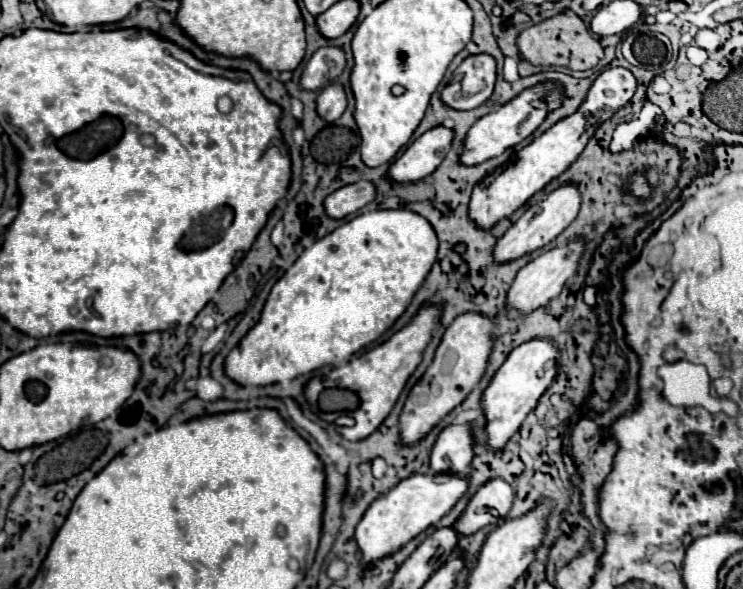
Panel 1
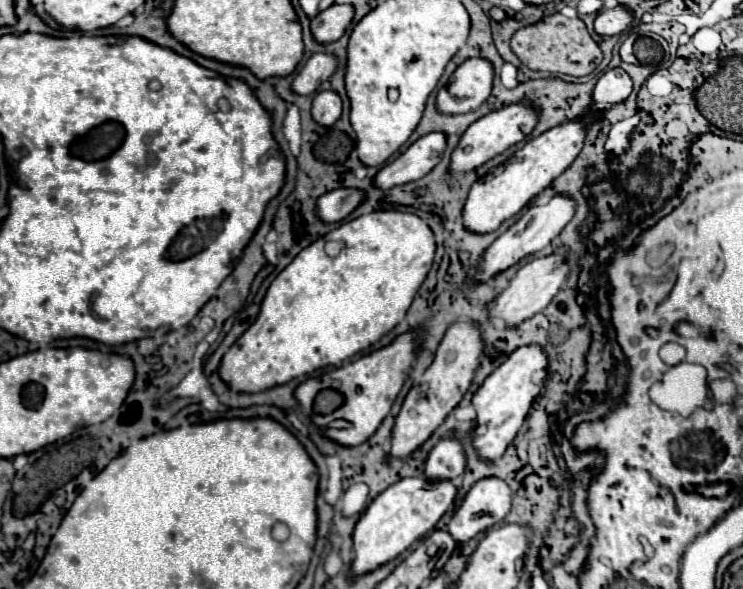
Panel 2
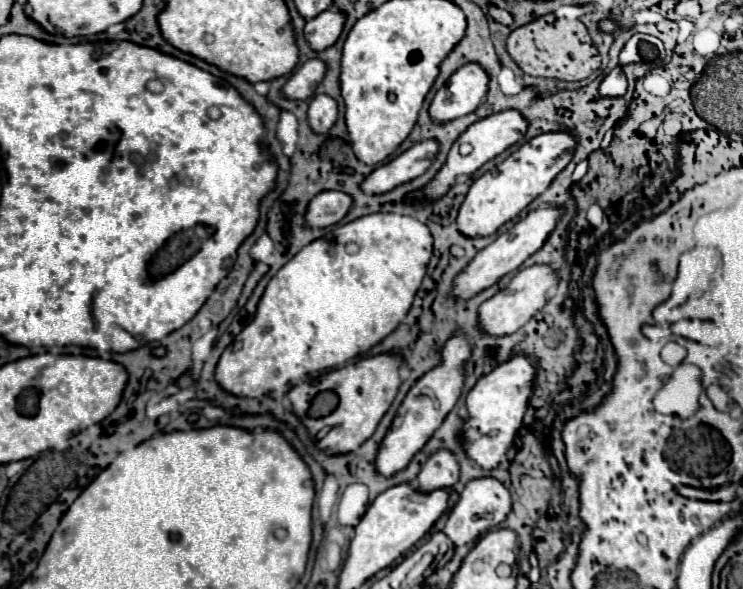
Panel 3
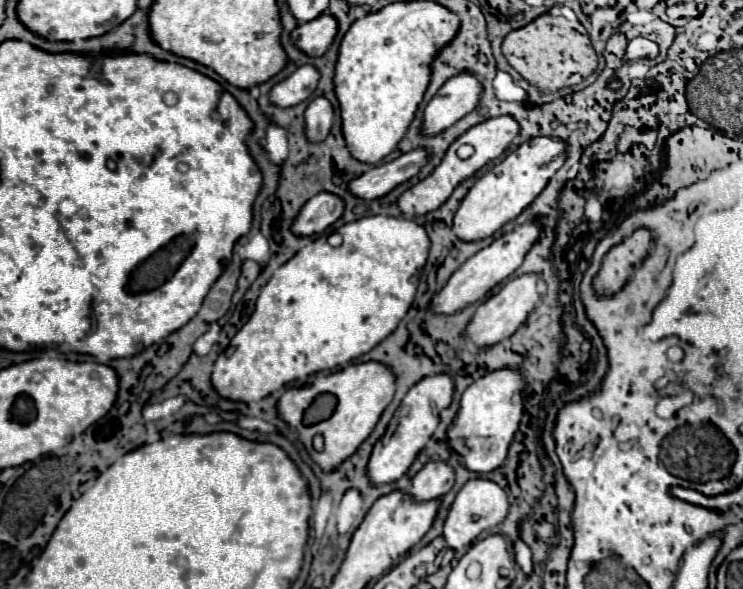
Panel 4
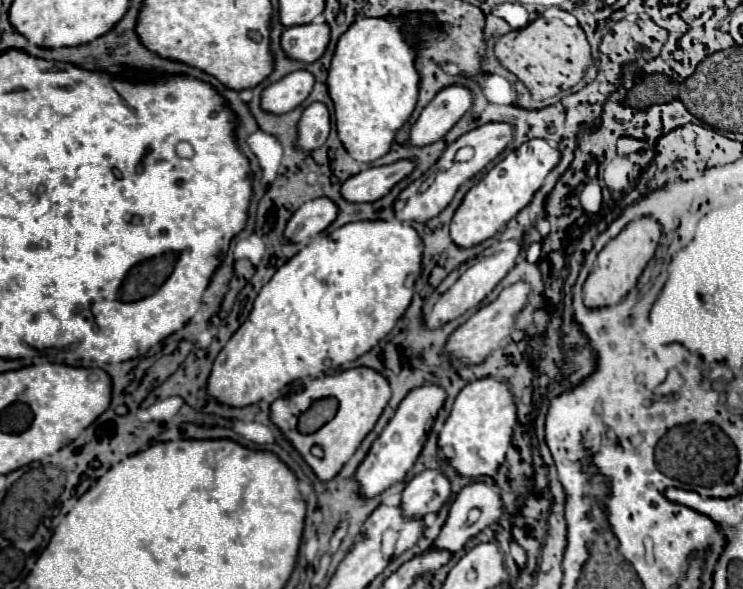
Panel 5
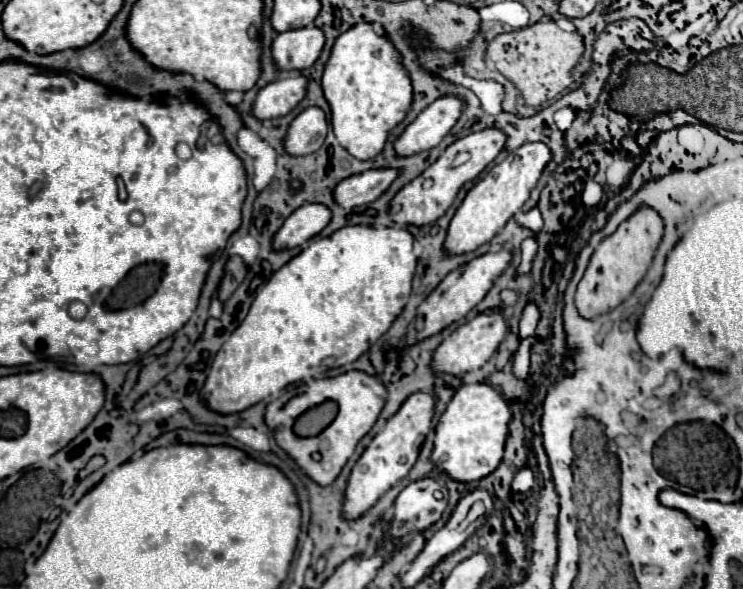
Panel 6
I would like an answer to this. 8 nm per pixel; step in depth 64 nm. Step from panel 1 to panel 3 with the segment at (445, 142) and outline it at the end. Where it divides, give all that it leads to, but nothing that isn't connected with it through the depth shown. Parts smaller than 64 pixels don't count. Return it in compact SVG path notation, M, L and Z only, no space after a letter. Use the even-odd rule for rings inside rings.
M434 138L416 142L412 148L402 152L392 162L378 166L364 180L364 192L384 194L384 192L388 192L400 184L406 184L406 182L422 176L432 166L432 162L436 160L438 150L440 150L440 144Z

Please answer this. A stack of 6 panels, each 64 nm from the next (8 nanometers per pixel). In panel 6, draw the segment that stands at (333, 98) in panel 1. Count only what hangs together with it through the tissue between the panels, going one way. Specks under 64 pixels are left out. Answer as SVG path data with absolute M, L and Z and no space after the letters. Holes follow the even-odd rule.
M310 106L302 110L290 124L286 136L286 152L292 156L306 156L316 152L328 132L326 114L318 106Z

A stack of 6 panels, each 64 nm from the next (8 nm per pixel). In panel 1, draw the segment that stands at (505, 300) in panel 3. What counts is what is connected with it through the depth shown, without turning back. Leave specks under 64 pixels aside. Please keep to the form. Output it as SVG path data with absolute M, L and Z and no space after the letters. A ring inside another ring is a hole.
M574 238L570 240L566 246L562 248L552 248L548 252L542 252L538 258L530 260L516 276L510 292L508 292L508 306L514 308L516 312L524 314L524 312L532 312L544 304L548 304L552 298L556 298L560 294L560 290L566 286L566 282L570 278L576 276L578 270L578 262L584 254L584 238Z

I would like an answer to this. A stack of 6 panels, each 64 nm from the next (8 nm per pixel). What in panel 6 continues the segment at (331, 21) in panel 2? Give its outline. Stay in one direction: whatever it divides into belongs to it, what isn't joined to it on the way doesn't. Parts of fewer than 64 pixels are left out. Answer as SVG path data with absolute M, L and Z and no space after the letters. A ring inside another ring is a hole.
M306 26L278 34L272 42L272 52L284 74L292 70L298 72L310 68L318 60L324 42L326 36L318 26Z

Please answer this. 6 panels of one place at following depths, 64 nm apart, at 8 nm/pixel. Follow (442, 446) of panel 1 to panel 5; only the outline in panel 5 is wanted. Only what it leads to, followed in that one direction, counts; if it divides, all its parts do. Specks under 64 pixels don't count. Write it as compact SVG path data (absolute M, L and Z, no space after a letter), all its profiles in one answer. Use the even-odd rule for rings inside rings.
M424 470L414 476L402 492L406 516L436 514L450 498L450 480L442 470Z

